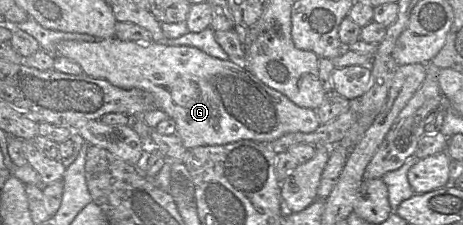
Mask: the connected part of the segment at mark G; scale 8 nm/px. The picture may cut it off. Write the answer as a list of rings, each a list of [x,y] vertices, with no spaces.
[[[107,38],[96,42],[62,40],[55,53],[78,63],[83,73],[93,78],[151,93],[155,107],[174,121],[175,133],[186,149],[239,140],[267,143],[288,133],[311,133],[320,126],[316,110],[297,106],[263,84],[245,66],[212,57],[196,47]]]

